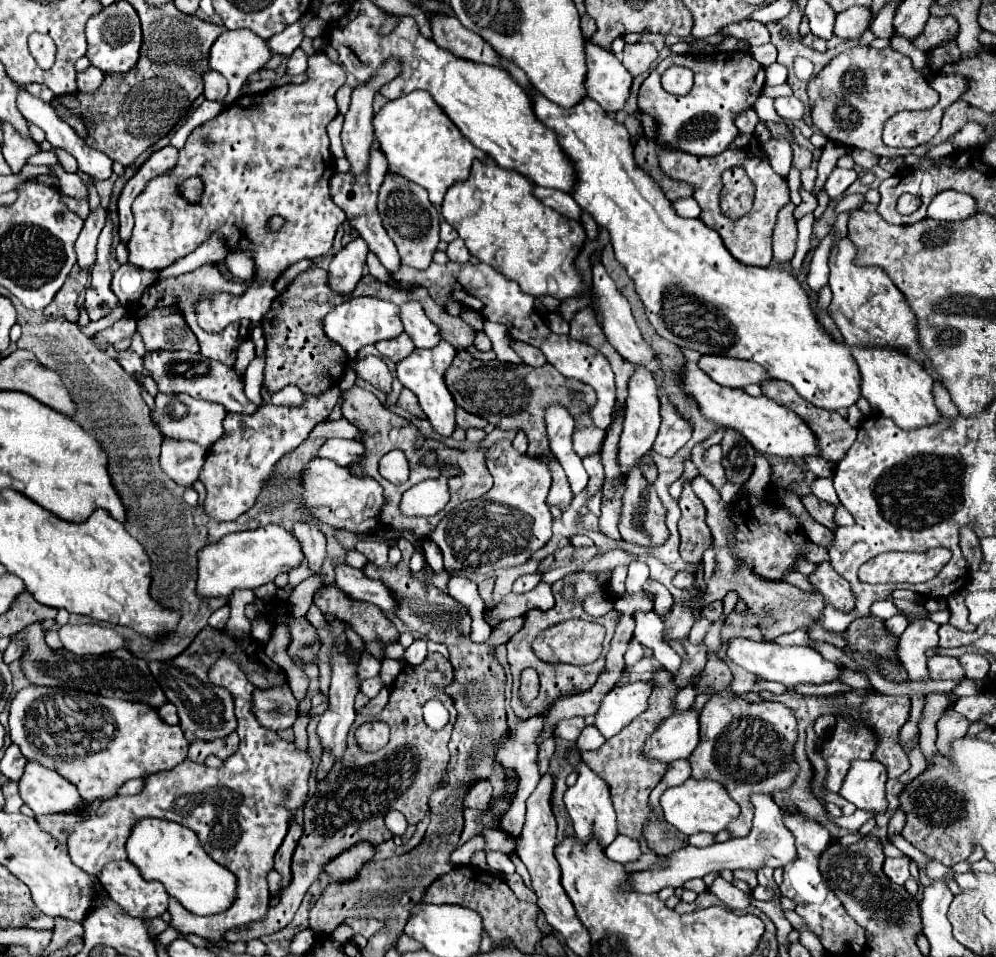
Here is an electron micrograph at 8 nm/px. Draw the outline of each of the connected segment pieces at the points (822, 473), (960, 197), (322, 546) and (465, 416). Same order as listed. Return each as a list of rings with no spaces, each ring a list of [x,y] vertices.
[[[808,457],[806,467],[816,475],[816,477],[831,478],[834,475],[834,463],[822,459],[822,457]]]
[[[944,191],[934,197],[928,207],[928,217],[936,221],[962,221],[976,213],[974,197],[958,191]]]
[[[294,523],[294,535],[302,543],[302,549],[306,553],[306,559],[310,563],[310,569],[316,573],[326,557],[326,537],[320,531],[316,523]]]
[[[456,409],[456,423],[458,423],[458,427],[462,427],[464,431],[466,429],[470,429],[470,427],[480,427],[480,429],[484,429],[488,423],[484,421],[484,417],[478,417],[478,415],[470,415],[470,413],[466,413],[464,409]]]

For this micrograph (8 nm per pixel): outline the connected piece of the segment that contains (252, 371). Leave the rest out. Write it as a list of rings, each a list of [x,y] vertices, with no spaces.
[[[256,355],[254,361],[248,365],[248,371],[244,373],[244,379],[246,379],[246,397],[252,403],[256,403],[256,405],[262,405],[262,395],[260,395],[262,371],[264,371],[264,357]]]

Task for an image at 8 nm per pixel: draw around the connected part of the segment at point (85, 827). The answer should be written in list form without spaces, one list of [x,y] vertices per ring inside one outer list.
[[[222,655],[208,671],[208,679],[212,685],[228,689],[228,693],[234,697],[234,712],[238,722],[236,731],[240,738],[238,751],[228,757],[220,769],[206,767],[204,763],[196,765],[186,759],[172,771],[146,777],[146,785],[140,795],[118,795],[104,801],[90,819],[78,823],[68,833],[66,845],[76,867],[90,875],[98,875],[110,861],[126,859],[126,841],[132,825],[140,819],[156,817],[192,829],[206,853],[238,877],[238,897],[228,911],[210,917],[198,917],[186,911],[178,901],[170,899],[170,925],[182,935],[194,933],[206,939],[224,941],[224,933],[228,929],[258,921],[270,909],[266,875],[272,869],[274,855],[288,833],[290,821],[308,799],[312,759],[308,751],[298,749],[294,743],[278,737],[276,731],[270,731],[258,723],[252,713],[254,685],[234,659]]]

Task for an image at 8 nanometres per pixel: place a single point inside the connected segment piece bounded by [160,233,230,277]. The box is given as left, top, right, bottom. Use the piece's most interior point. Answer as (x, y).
(213, 249)

